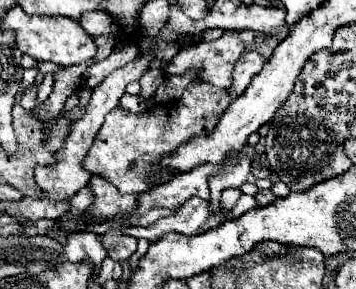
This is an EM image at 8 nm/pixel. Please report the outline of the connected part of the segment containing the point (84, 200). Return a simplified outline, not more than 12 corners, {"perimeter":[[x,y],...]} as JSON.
{"perimeter":[[83,189],[71,199],[77,213],[91,205],[91,189]]}

